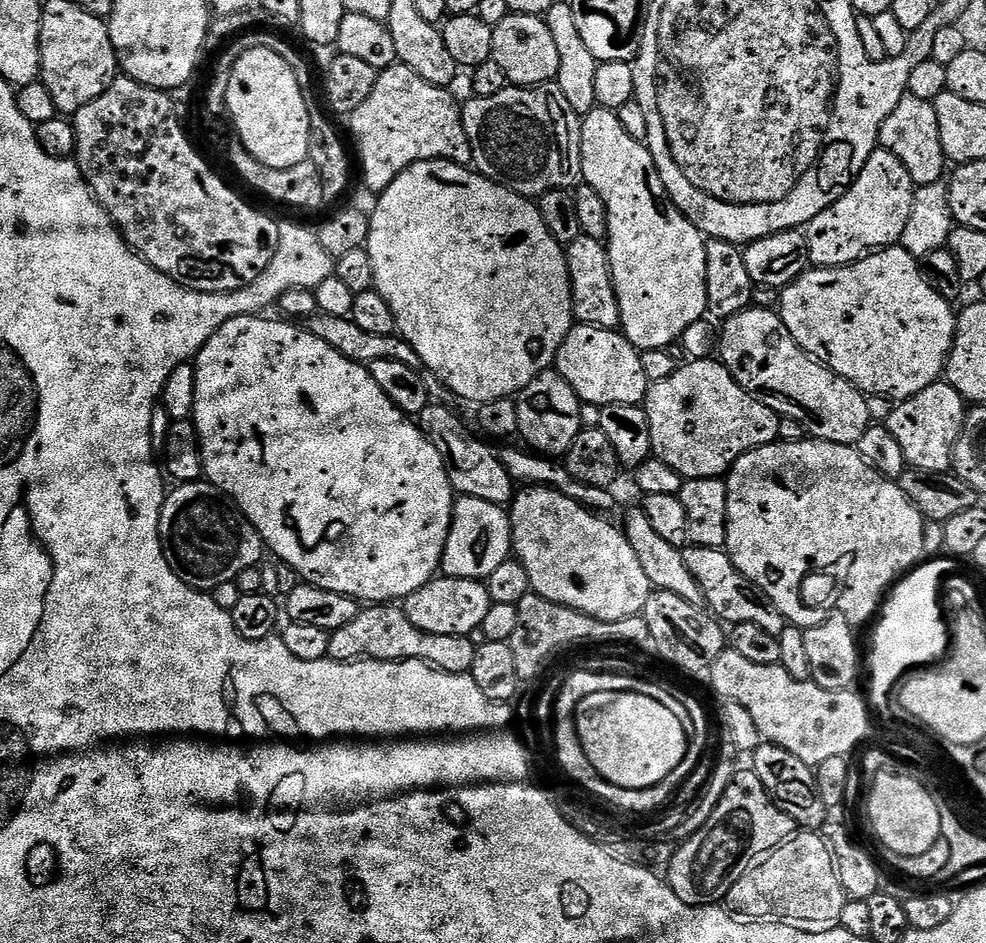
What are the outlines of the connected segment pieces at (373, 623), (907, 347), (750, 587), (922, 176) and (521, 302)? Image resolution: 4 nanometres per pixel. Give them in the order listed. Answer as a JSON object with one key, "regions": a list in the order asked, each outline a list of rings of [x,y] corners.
{"regions":[[[[395,603],[373,604],[361,607],[354,622],[346,622],[337,632],[330,635],[327,659],[343,660],[420,660],[450,674],[471,673],[474,654],[478,644],[472,636],[454,634],[430,634],[418,630],[410,618],[406,618],[403,607]]],[[[893,246],[883,250],[877,250],[853,264],[843,264],[841,268],[817,268],[809,267],[807,272],[803,272],[797,280],[789,284],[787,288],[779,293],[780,305],[778,311],[786,330],[790,330],[792,337],[797,340],[804,351],[816,357],[821,364],[827,364],[842,378],[846,378],[858,391],[865,396],[889,396],[894,402],[908,400],[914,394],[926,390],[926,386],[937,383],[945,375],[948,355],[952,352],[952,340],[956,337],[956,318],[957,313],[952,312],[953,305],[934,286],[924,275],[921,261],[917,257],[910,255],[903,246]]],[[[692,544],[683,549],[686,570],[694,582],[698,582],[698,590],[702,590],[704,604],[707,611],[711,612],[717,620],[725,625],[741,624],[742,622],[754,622],[754,626],[762,626],[770,634],[780,636],[786,627],[784,615],[766,598],[766,594],[750,578],[746,578],[736,569],[732,557],[724,548],[707,548]]],[[[906,94],[902,102],[894,106],[890,118],[882,122],[878,144],[894,154],[902,162],[902,166],[906,166],[913,184],[919,186],[945,179],[946,161],[942,150],[942,137],[938,135],[938,114],[934,114],[932,101]]],[[[423,160],[414,166],[410,166],[402,174],[398,174],[398,178],[394,178],[394,182],[390,182],[390,186],[385,192],[379,193],[377,200],[380,201],[377,202],[376,209],[371,209],[370,212],[370,234],[368,235],[368,243],[366,245],[370,254],[370,262],[374,262],[374,288],[375,291],[382,294],[382,298],[386,298],[386,302],[390,302],[390,310],[394,310],[397,333],[410,345],[414,350],[414,354],[418,354],[420,363],[425,369],[428,367],[454,395],[461,396],[464,400],[469,400],[472,406],[479,406],[486,402],[494,402],[498,398],[515,397],[527,384],[534,382],[534,378],[538,378],[538,374],[547,372],[553,367],[556,355],[566,338],[566,334],[574,327],[572,318],[572,287],[570,286],[568,263],[564,257],[566,251],[565,245],[559,244],[554,238],[554,234],[550,234],[550,230],[546,230],[546,222],[542,222],[542,214],[539,207],[529,197],[520,196],[518,193],[505,188],[503,184],[498,184],[494,180],[488,180],[484,176],[481,176],[479,172],[463,164],[453,164],[450,160]]]]}

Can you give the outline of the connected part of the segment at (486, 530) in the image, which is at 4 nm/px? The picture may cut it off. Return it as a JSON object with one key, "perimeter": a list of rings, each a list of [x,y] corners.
{"perimeter":[[[460,496],[453,503],[452,525],[446,538],[442,561],[443,575],[481,582],[487,581],[488,576],[494,574],[494,570],[498,570],[498,566],[502,566],[504,560],[509,559],[512,551],[512,522],[509,513],[501,505],[482,502],[482,498],[470,498],[469,496]]]}

